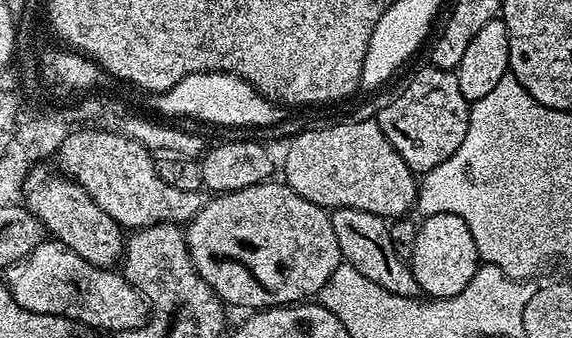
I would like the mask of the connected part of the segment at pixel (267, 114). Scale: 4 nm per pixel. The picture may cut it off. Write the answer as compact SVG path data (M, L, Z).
M221 72L189 74L171 89L150 94L148 99L162 118L187 117L223 127L273 127L286 119L288 111L284 104L263 97L245 79Z

